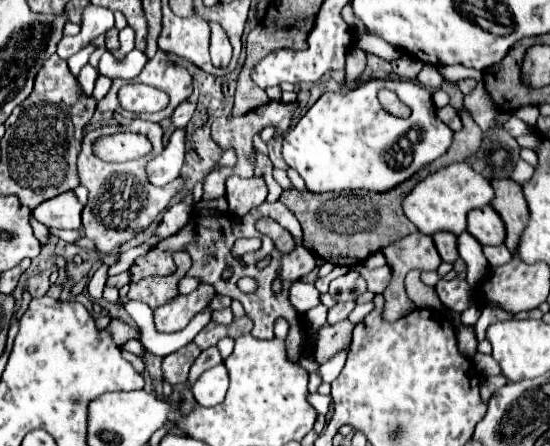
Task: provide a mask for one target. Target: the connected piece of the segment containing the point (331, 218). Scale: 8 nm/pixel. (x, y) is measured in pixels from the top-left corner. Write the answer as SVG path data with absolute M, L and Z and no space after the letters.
M462 112L462 124L464 128L454 134L454 142L450 150L440 156L436 162L428 164L422 168L418 174L414 174L410 180L402 182L390 192L382 194L370 194L364 190L352 190L352 192L322 192L322 194L312 194L312 192L298 192L298 190L284 190L280 200L290 208L290 212L298 218L302 232L304 232L304 246L324 258L326 262L340 264L340 266L356 266L362 260L366 260L370 254L384 250L392 242L418 232L418 228L404 218L402 210L402 200L414 190L414 186L428 178L430 174L438 172L440 168L446 168L454 162L464 162L468 160L476 150L478 144L482 142L482 130L478 124L470 118L468 112Z

